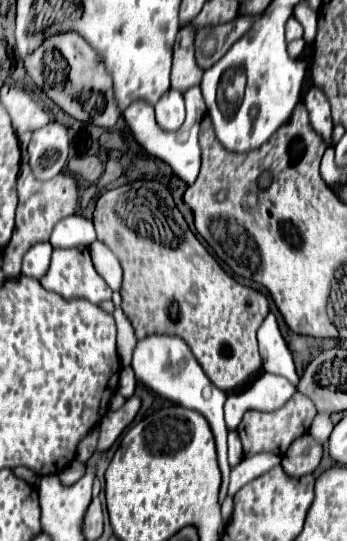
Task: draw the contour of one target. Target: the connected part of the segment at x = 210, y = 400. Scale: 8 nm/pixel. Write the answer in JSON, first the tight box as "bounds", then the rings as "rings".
{"bounds":[132,334,230,502],"rings":[[[152,334],[152,336],[146,336],[144,340],[138,340],[138,344],[134,348],[134,356],[132,356],[132,370],[136,374],[136,380],[146,384],[156,394],[160,394],[160,396],[164,396],[164,398],[168,398],[168,400],[172,400],[172,402],[176,402],[176,404],[180,404],[184,408],[196,410],[208,420],[208,424],[210,424],[210,428],[214,432],[214,438],[216,438],[218,464],[220,464],[220,472],[222,472],[222,488],[220,488],[220,502],[222,502],[226,498],[228,474],[230,474],[230,466],[228,466],[228,460],[226,460],[226,434],[228,434],[228,428],[224,424],[224,412],[222,412],[226,394],[208,380],[208,376],[204,374],[204,370],[196,362],[192,350],[188,348],[188,344],[178,336]]]}

